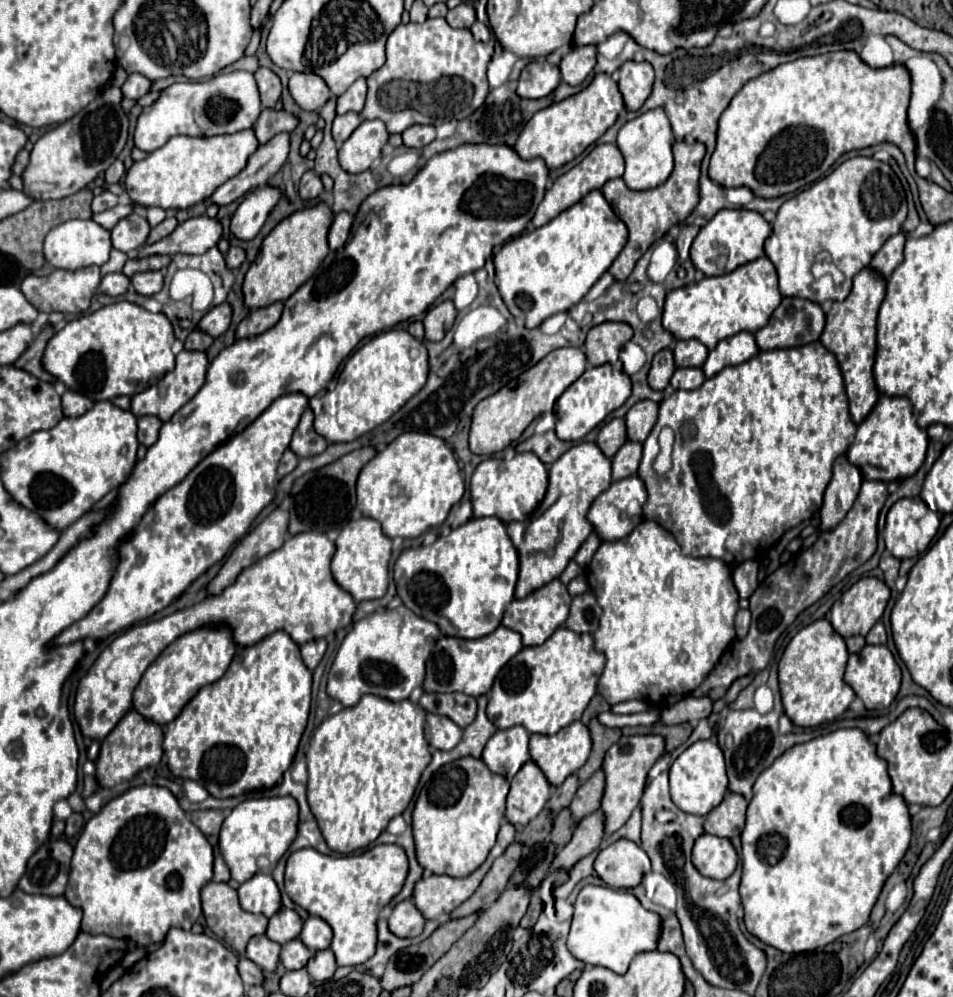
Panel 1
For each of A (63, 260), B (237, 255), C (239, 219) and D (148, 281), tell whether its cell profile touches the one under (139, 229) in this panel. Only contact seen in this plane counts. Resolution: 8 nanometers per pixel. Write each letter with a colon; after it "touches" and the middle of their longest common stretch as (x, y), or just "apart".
A: touches (111, 239)
B: apart
C: apart
D: apart

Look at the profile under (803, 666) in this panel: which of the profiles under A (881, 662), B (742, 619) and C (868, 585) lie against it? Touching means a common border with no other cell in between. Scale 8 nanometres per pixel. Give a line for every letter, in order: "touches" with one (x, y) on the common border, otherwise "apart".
A: touches (845, 680)
B: apart
C: touches (835, 629)

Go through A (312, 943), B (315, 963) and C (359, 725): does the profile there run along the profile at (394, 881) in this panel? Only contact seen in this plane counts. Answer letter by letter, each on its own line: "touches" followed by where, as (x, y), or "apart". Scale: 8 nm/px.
A: touches (327, 924)
B: touches (334, 956)
C: touches (355, 852)

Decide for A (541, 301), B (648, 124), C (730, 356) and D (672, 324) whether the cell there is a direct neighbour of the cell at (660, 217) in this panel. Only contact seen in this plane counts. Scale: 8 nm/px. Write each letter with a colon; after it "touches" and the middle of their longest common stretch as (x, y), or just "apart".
A: touches (622, 221)
B: touches (658, 184)
C: apart
D: apart

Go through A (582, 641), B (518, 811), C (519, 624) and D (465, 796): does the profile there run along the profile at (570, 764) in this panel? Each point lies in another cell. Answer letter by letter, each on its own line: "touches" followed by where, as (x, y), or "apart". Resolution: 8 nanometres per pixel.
A: touches (557, 731)
B: touches (543, 772)
C: apart
D: apart

